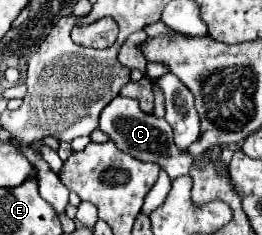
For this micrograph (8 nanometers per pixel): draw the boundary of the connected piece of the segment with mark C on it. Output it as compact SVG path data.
M117 96L111 100L111 104L101 112L99 128L109 134L109 138L117 144L119 150L127 152L129 156L145 162L157 162L161 168L167 170L167 174L175 180L177 176L189 174L189 166L193 158L187 152L179 152L173 138L171 138L171 126L153 114L143 114L139 110L137 100Z

